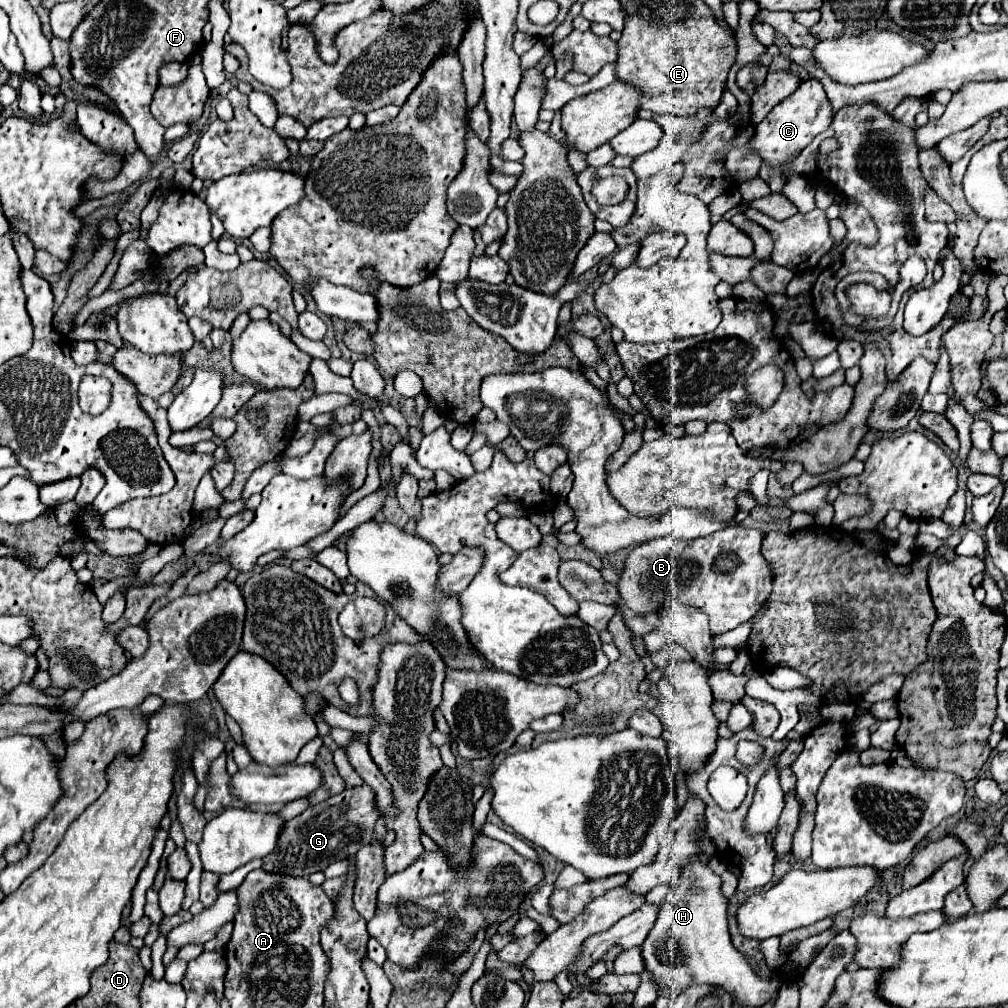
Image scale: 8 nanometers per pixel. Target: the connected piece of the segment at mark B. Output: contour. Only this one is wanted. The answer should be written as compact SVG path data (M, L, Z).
M730 525L692 541L676 541L674 537L652 539L626 555L618 593L622 593L624 605L640 617L656 615L674 599L704 611L710 619L712 633L726 633L754 617L770 597L772 573L760 553L762 537L758 529Z

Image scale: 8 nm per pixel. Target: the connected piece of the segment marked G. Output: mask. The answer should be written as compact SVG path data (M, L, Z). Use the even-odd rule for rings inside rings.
M350 787L342 793L308 807L298 817L286 823L282 829L282 837L278 837L278 845L272 853L272 863L264 859L262 869L268 873L282 873L292 877L308 877L316 871L324 871L330 863L340 859L350 859L362 845L372 843L372 829L376 819L380 817L380 809L374 801L374 793L370 787Z

